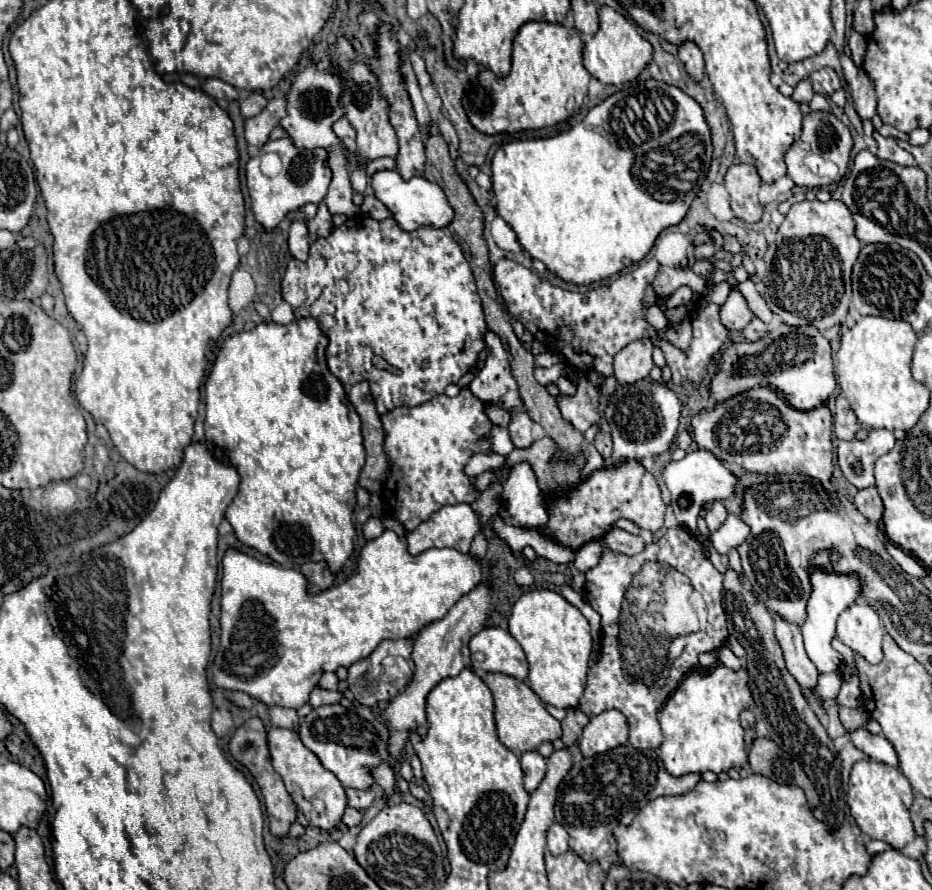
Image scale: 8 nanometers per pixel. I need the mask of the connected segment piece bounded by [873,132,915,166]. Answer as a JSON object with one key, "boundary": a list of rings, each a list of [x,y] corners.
{"boundary":[[[873,132],[873,138],[875,138],[875,142],[877,142],[877,156],[879,156],[879,158],[891,160],[891,162],[895,162],[895,164],[899,164],[899,166],[913,166],[913,164],[915,164],[913,156],[911,156],[909,152],[905,152],[905,150],[897,144],[895,138],[885,138],[885,136],[881,136],[879,132]]]}

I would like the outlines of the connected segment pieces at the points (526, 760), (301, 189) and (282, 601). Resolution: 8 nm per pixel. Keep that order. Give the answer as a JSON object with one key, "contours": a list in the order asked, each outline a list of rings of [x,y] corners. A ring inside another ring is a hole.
{"contours":[[[[539,752],[521,754],[521,770],[523,770],[523,786],[527,792],[533,792],[547,772],[547,760]]],[[[279,138],[279,140],[269,140],[261,148],[261,152],[247,162],[245,178],[247,178],[249,196],[251,196],[251,210],[255,214],[255,220],[267,232],[275,230],[277,224],[287,216],[287,212],[297,210],[297,208],[305,206],[307,202],[319,204],[325,198],[329,182],[331,182],[331,170],[325,168],[325,158],[327,158],[325,150],[299,150],[293,146],[293,142],[289,138]],[[267,152],[275,152],[283,160],[283,170],[273,178],[265,176],[259,168],[261,156]]],[[[385,530],[383,536],[363,546],[355,574],[337,586],[311,594],[303,572],[261,562],[229,548],[223,556],[221,648],[211,666],[213,682],[225,690],[245,692],[267,706],[301,708],[309,700],[309,694],[323,672],[335,672],[339,666],[349,668],[359,658],[367,658],[381,640],[411,638],[429,622],[441,620],[463,594],[471,592],[477,584],[487,582],[481,568],[483,562],[453,548],[429,548],[413,556],[395,532]]]]}

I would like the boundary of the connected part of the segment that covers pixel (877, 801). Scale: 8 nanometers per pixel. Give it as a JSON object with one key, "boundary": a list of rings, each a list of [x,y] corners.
{"boundary":[[[859,760],[855,762],[849,778],[847,804],[851,808],[851,816],[857,826],[875,840],[883,840],[893,848],[903,848],[915,838],[915,830],[909,818],[909,808],[915,794],[909,786],[909,780],[903,776],[899,768],[875,762],[875,760]]]}

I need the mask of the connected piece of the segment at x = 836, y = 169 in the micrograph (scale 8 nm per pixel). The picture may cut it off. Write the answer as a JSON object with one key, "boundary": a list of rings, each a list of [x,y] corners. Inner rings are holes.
{"boundary":[[[809,112],[803,116],[803,134],[799,142],[793,144],[785,154],[787,176],[801,188],[831,186],[845,176],[849,168],[851,148],[851,132],[839,118],[835,118],[833,112]]]}

